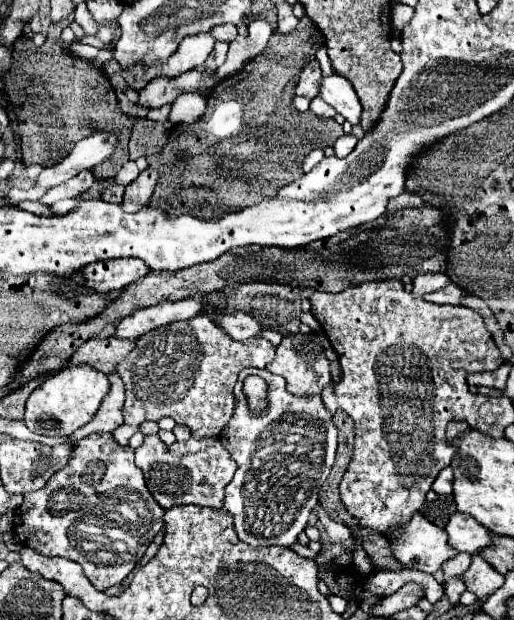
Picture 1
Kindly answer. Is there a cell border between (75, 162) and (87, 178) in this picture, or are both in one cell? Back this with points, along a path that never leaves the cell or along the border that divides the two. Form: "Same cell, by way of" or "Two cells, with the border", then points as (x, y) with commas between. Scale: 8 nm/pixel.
Two cells, with the border (40, 200), (47, 192), (57, 188), (58, 185), (64, 184), (72, 179), (72, 177), (78, 176), (82, 171), (90, 170)

